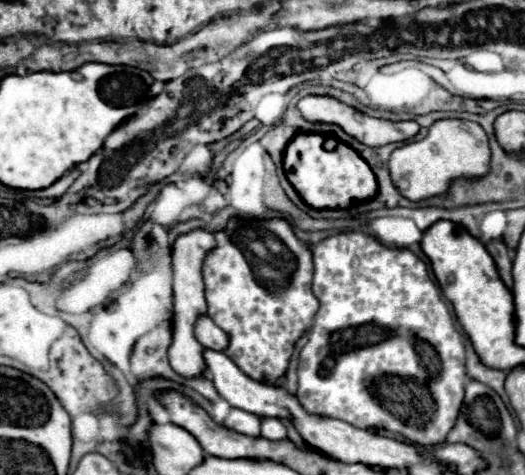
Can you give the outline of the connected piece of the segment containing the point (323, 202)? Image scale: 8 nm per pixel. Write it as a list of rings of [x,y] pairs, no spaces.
[[[299,131],[291,139],[283,153],[283,169],[301,199],[315,209],[347,209],[353,203],[371,199],[377,193],[375,173],[353,147],[339,141],[333,151],[327,151],[321,145],[321,135],[315,133]]]

